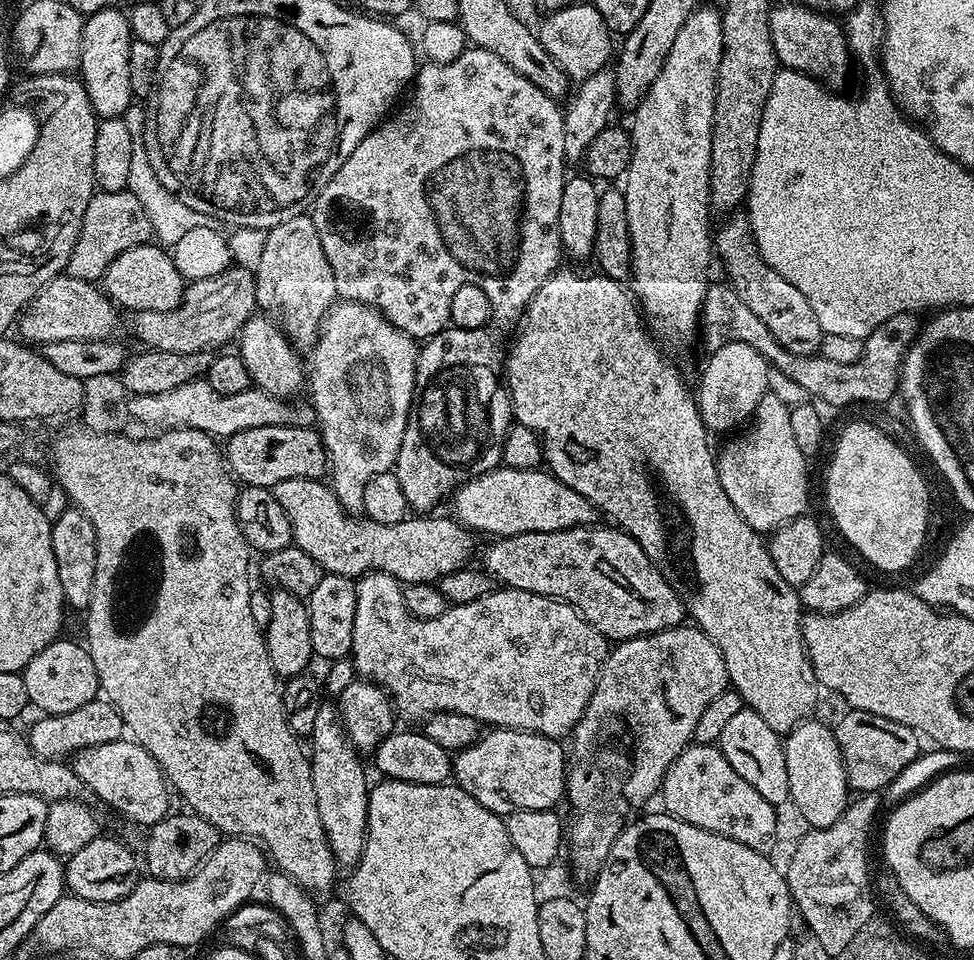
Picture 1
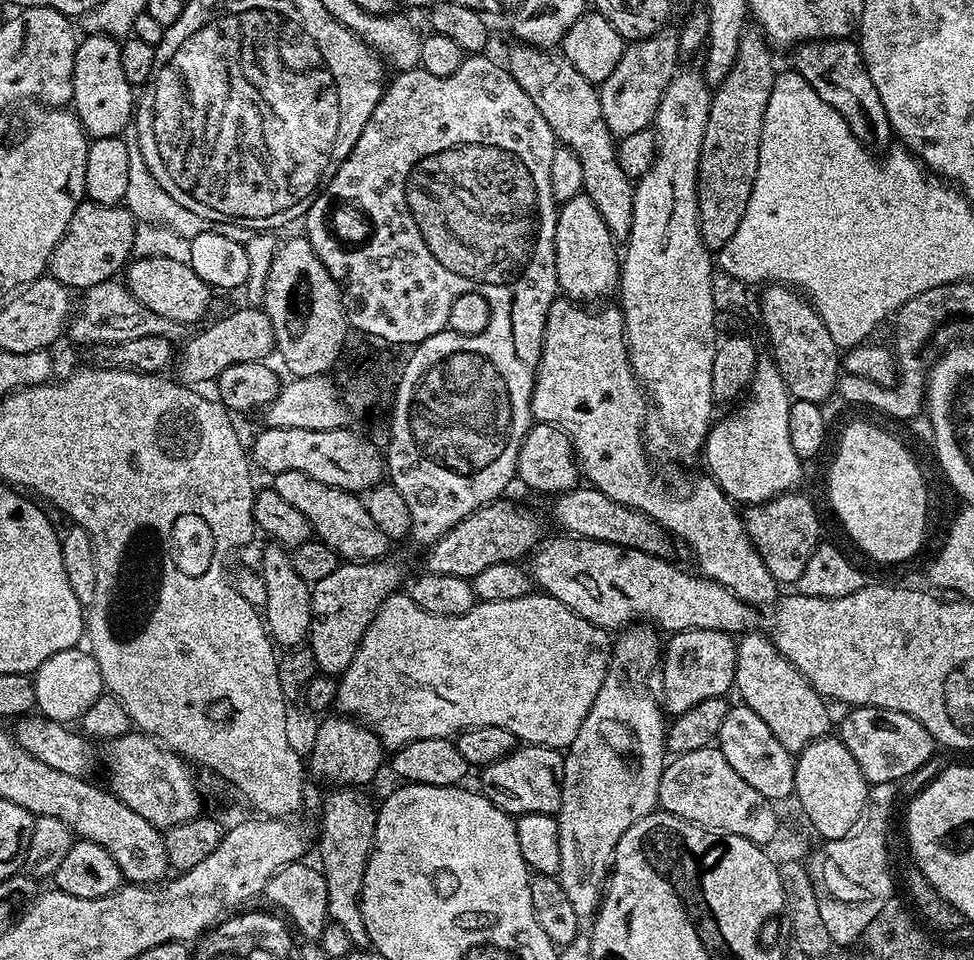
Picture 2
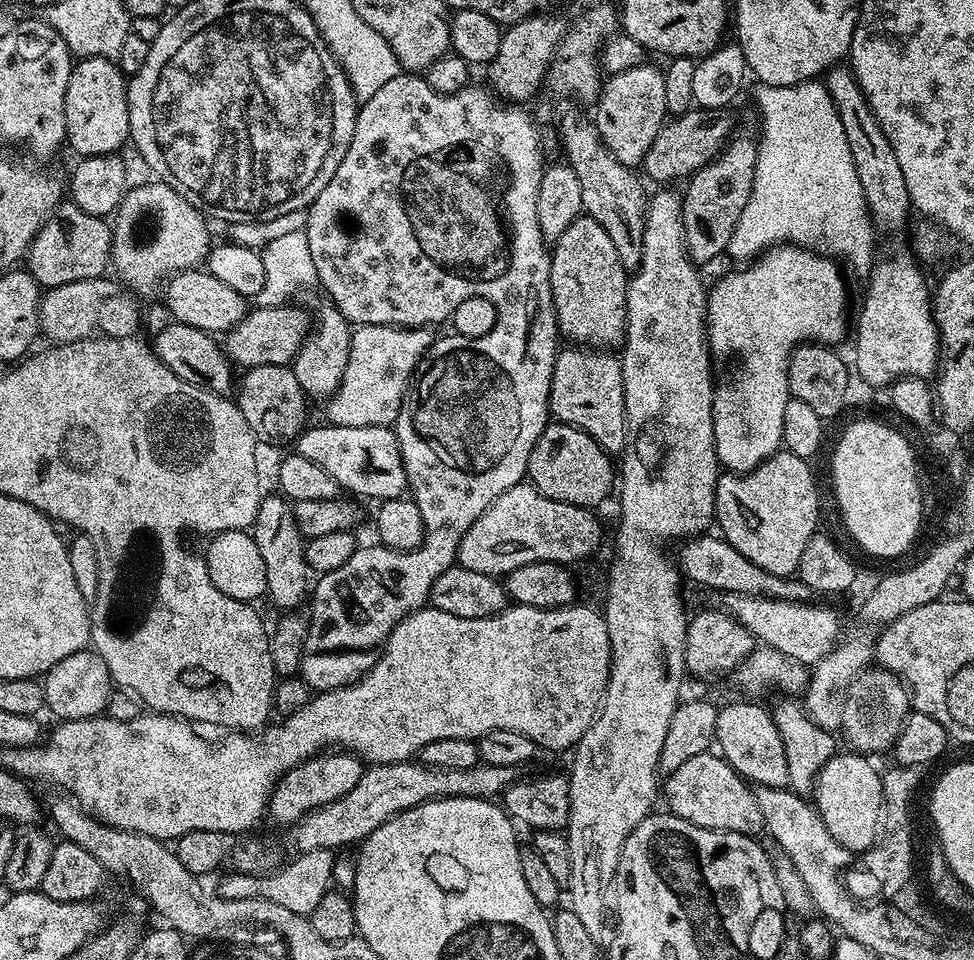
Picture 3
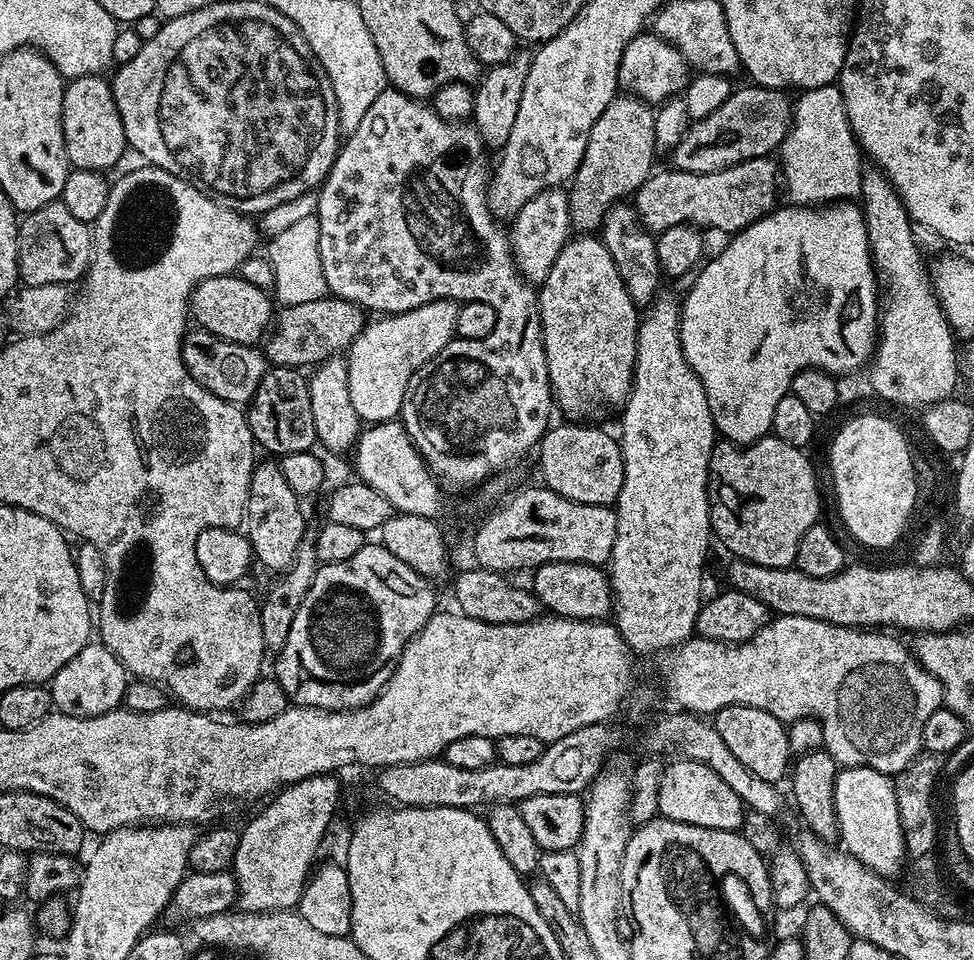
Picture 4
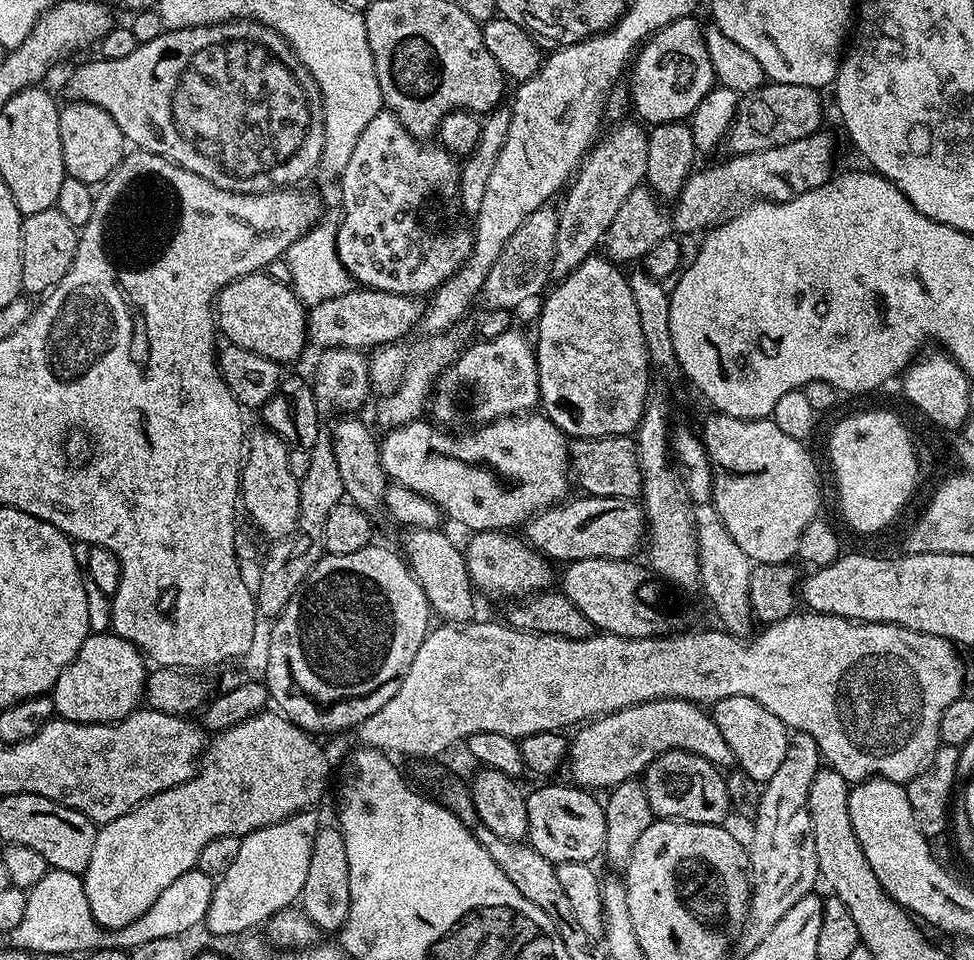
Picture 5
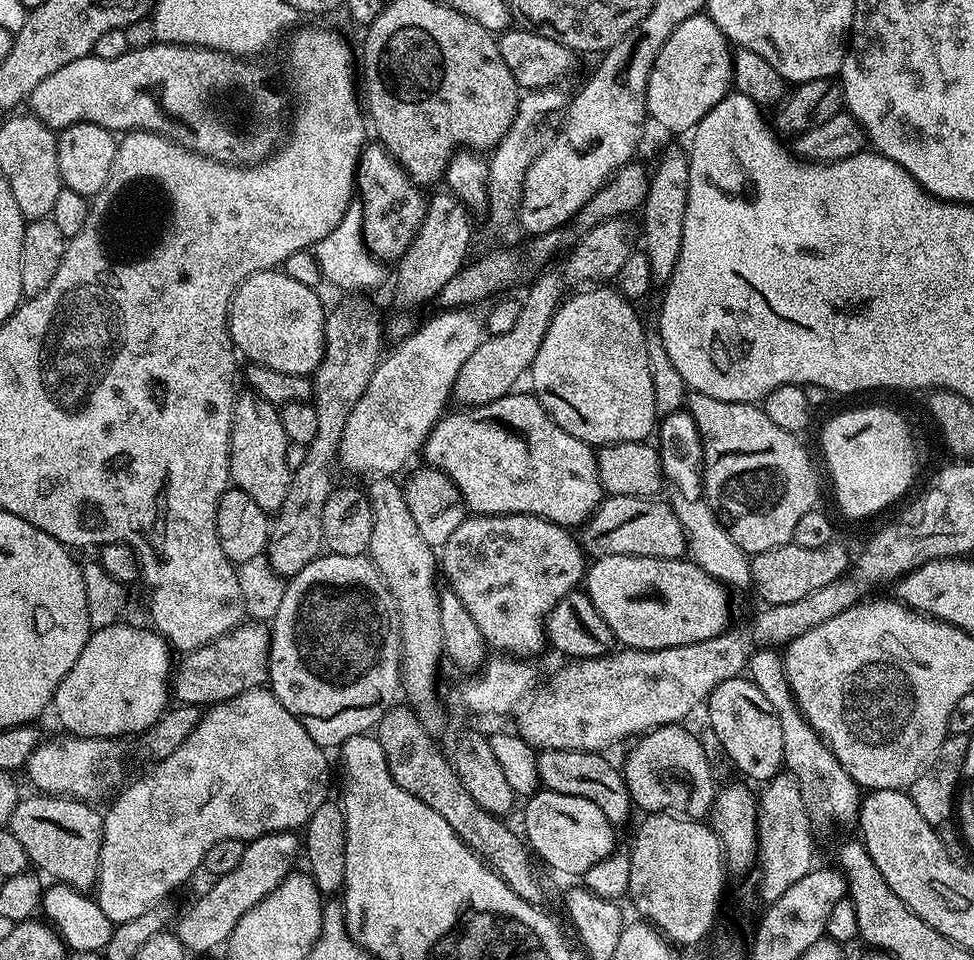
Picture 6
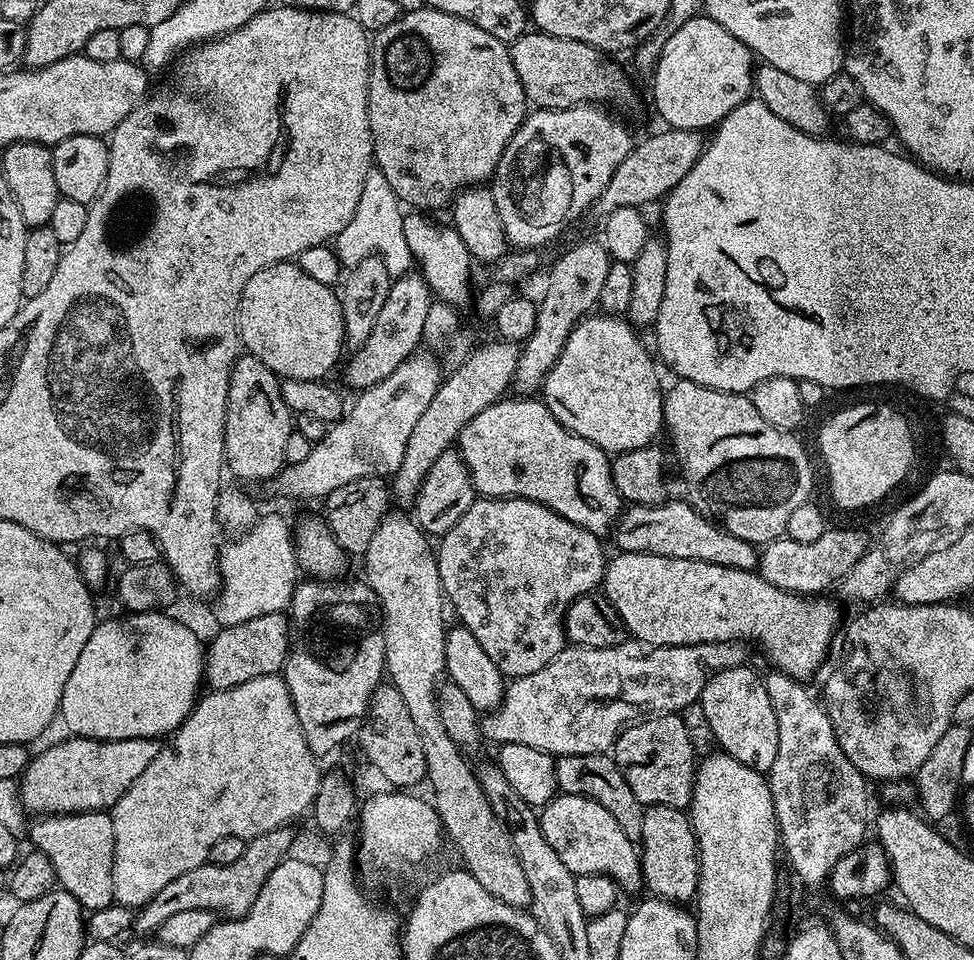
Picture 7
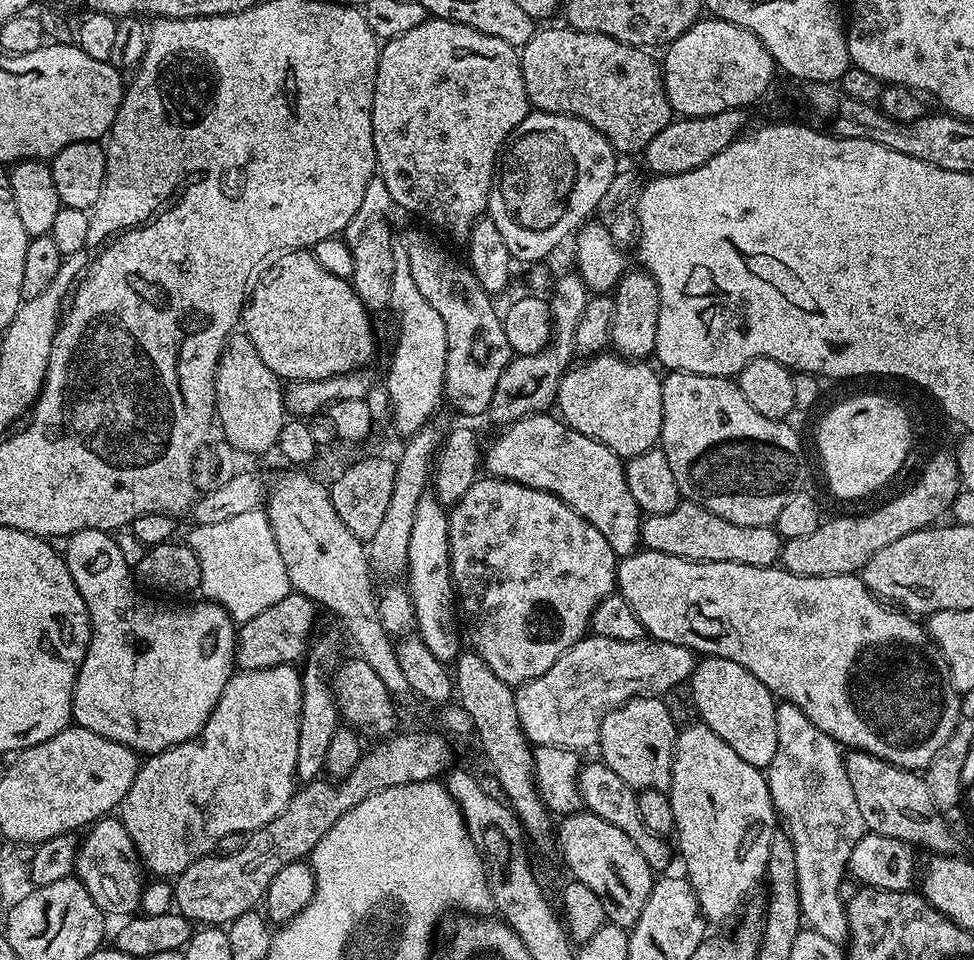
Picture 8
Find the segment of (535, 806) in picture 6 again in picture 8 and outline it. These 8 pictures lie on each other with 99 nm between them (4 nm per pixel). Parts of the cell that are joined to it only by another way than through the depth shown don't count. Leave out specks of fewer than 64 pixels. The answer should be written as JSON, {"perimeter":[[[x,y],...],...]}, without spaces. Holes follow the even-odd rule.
{"perimeter":[[[581,810],[565,816],[559,821],[558,836],[560,832],[560,848],[564,851],[564,860],[572,871],[571,879],[577,884],[590,886],[598,898],[602,898],[602,906],[606,910],[608,920],[620,928],[631,929],[638,922],[646,902],[650,898],[650,890],[654,883],[654,873],[651,866],[642,858],[642,850],[630,842],[630,838],[618,826],[610,826],[606,818],[598,818],[593,812]]]}

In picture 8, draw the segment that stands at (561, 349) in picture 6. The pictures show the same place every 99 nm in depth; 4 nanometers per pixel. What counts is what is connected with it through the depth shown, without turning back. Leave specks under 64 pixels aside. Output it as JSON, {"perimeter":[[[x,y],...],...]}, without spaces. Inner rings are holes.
{"perimeter":[[[601,354],[585,359],[583,362],[577,363],[568,369],[568,373],[560,379],[560,389],[556,395],[555,407],[560,408],[558,411],[559,419],[563,420],[568,427],[574,429],[578,434],[586,434],[586,438],[594,438],[602,446],[606,446],[615,456],[621,458],[631,458],[638,454],[646,454],[651,448],[657,447],[660,442],[660,431],[662,430],[662,376],[656,373],[654,369],[648,365],[648,362],[639,360],[629,360],[619,354]]]}

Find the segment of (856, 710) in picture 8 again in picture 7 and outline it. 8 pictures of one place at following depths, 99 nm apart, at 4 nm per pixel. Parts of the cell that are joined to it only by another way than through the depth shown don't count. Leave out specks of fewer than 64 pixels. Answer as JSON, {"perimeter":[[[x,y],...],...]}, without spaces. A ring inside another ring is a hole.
{"perimeter":[[[620,552],[616,554],[613,560],[611,557],[604,569],[602,595],[614,606],[614,610],[620,616],[620,623],[624,625],[629,637],[647,644],[705,644],[706,642],[730,642],[731,640],[749,642],[748,640],[753,640],[758,647],[764,648],[769,662],[772,663],[771,667],[775,671],[784,672],[801,682],[808,682],[808,679],[819,670],[820,663],[828,656],[828,647],[832,644],[832,635],[835,634],[836,627],[840,624],[840,612],[830,601],[824,600],[828,598],[809,598],[799,592],[787,592],[778,586],[772,586],[770,582],[766,582],[766,578],[762,578],[759,571],[747,572],[746,570],[727,568],[701,560],[679,560],[669,556],[646,554],[645,552]]]}

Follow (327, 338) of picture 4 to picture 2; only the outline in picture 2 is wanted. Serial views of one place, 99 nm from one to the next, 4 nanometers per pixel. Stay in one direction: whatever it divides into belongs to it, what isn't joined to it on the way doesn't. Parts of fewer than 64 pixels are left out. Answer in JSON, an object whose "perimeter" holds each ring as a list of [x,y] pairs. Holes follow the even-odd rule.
{"perimeter":[[[248,306],[240,308],[229,316],[213,322],[209,328],[204,328],[193,340],[184,344],[184,350],[175,357],[174,373],[179,383],[189,386],[204,386],[207,382],[215,381],[217,376],[226,370],[226,366],[234,366],[234,362],[267,361],[268,355],[273,355],[276,338],[274,326],[270,326],[270,318],[264,313],[263,307]]]}

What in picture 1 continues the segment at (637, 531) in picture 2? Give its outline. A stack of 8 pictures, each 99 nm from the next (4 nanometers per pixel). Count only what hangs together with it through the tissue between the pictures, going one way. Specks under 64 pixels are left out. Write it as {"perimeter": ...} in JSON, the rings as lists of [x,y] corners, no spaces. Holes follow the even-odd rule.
{"perimeter":[[[499,467],[464,481],[451,501],[455,519],[473,533],[489,532],[489,537],[517,536],[523,532],[553,532],[567,528],[587,528],[595,525],[595,506],[578,490],[570,490],[566,482],[547,470]]]}

